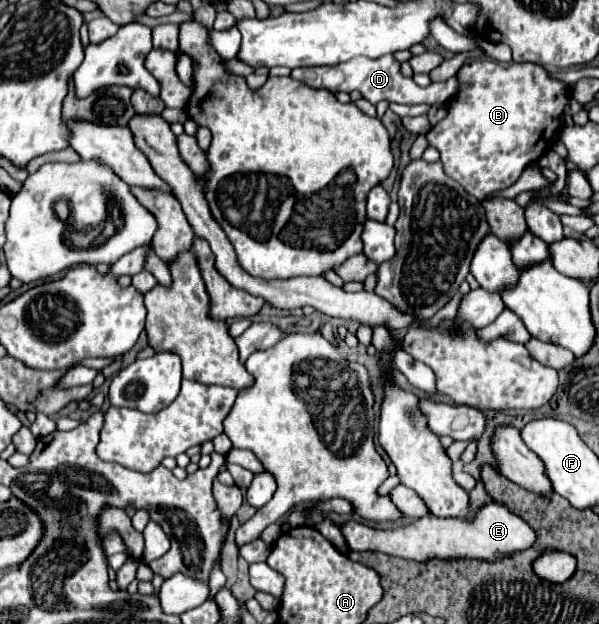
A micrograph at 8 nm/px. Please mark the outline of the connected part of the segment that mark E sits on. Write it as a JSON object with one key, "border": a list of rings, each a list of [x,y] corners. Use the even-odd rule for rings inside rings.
{"border":[[[489,501],[485,507],[477,509],[473,519],[441,519],[425,515],[405,527],[393,527],[393,529],[377,529],[351,519],[339,525],[339,529],[351,551],[381,551],[387,555],[415,559],[415,561],[429,561],[433,557],[435,559],[471,557],[471,559],[497,561],[515,551],[529,549],[535,541],[535,531],[523,519],[519,519],[517,515],[513,515],[501,503],[495,501]]]}

